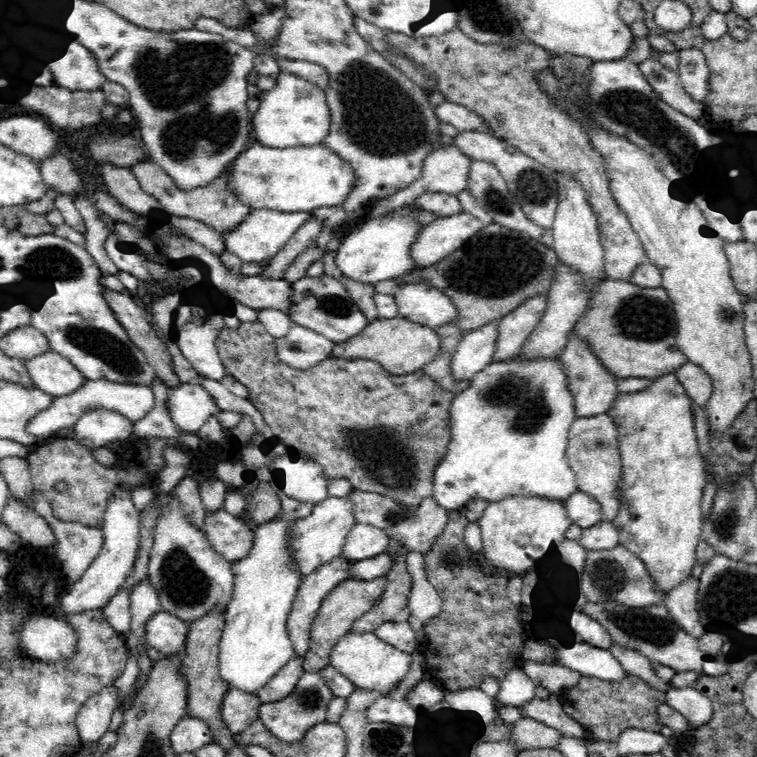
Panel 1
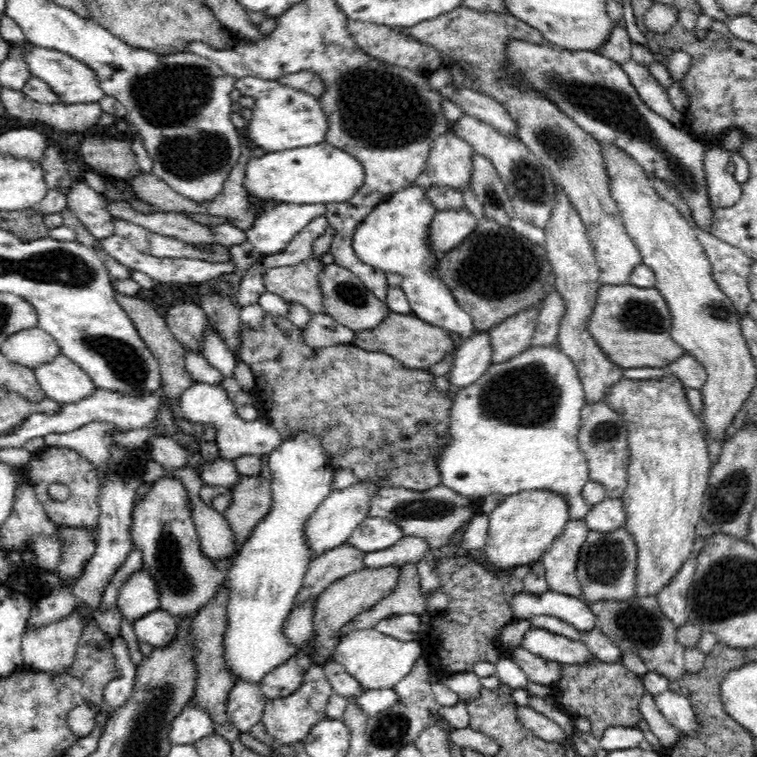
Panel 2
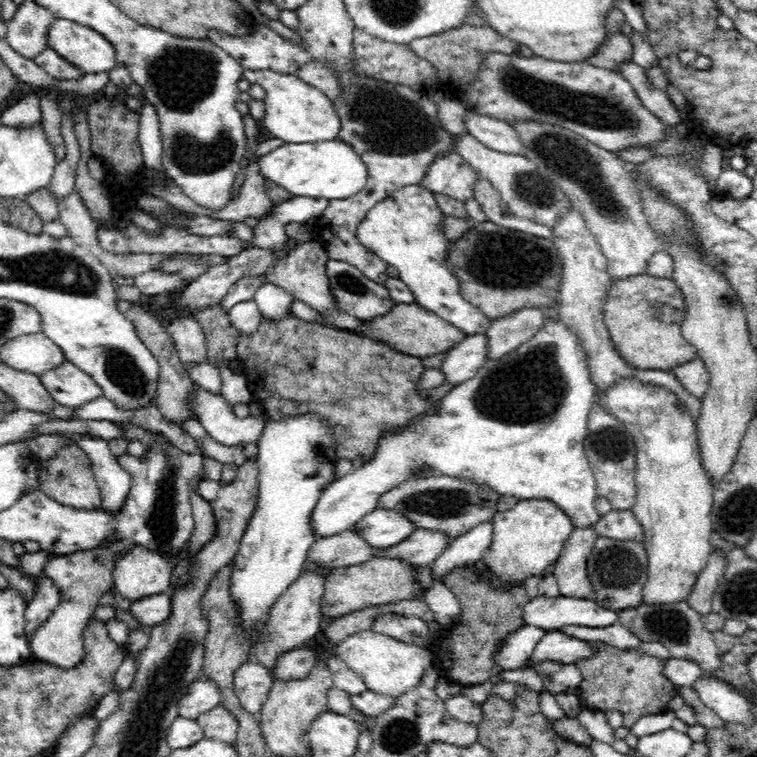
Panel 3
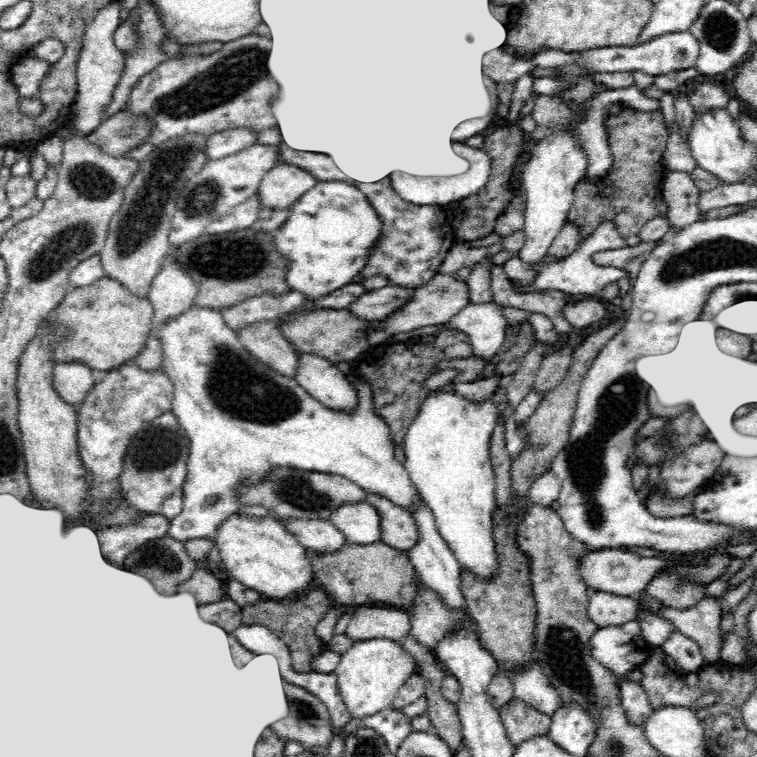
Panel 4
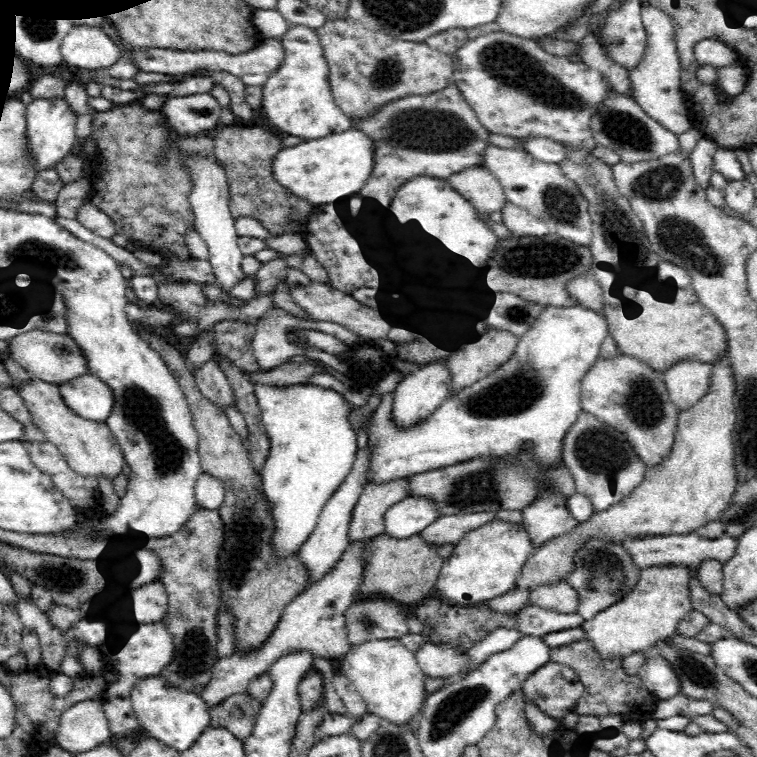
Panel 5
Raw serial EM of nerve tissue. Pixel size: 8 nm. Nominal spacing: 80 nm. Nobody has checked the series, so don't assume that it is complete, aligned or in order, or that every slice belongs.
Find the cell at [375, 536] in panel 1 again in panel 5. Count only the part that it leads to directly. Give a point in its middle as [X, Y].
[410, 517]

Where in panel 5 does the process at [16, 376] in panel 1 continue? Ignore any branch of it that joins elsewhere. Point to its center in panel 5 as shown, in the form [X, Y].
[92, 450]

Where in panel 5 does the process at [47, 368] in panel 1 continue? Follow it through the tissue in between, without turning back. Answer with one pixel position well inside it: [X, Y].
[87, 396]

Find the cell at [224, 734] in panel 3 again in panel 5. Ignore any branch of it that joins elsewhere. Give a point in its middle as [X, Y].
[238, 715]

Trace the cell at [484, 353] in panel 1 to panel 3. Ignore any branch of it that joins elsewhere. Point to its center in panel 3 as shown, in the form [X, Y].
[459, 366]

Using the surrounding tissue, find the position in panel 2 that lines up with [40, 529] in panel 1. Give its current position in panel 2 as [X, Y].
[36, 534]

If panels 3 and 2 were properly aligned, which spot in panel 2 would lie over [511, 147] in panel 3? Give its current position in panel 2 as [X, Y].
[516, 135]

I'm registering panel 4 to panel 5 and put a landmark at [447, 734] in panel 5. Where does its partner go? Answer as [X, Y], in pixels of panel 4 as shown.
[309, 734]

